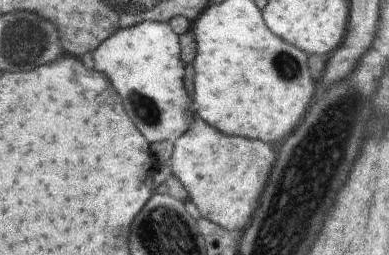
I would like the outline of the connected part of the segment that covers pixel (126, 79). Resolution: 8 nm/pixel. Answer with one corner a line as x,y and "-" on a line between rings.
143,22
117,30
93,52
95,69
113,79
113,87
121,91
121,99
129,107
129,115
137,119
137,127
151,143
175,141
195,121
194,99
185,88
179,38
167,22

